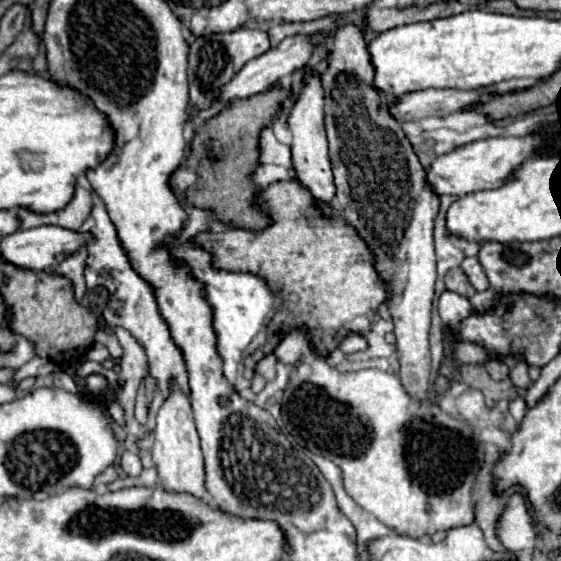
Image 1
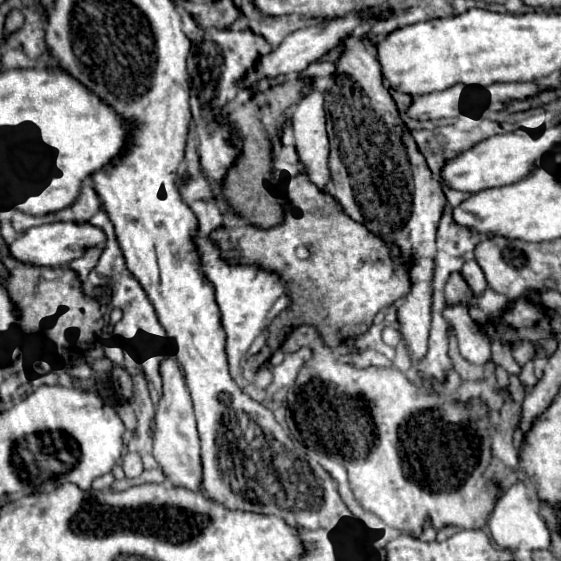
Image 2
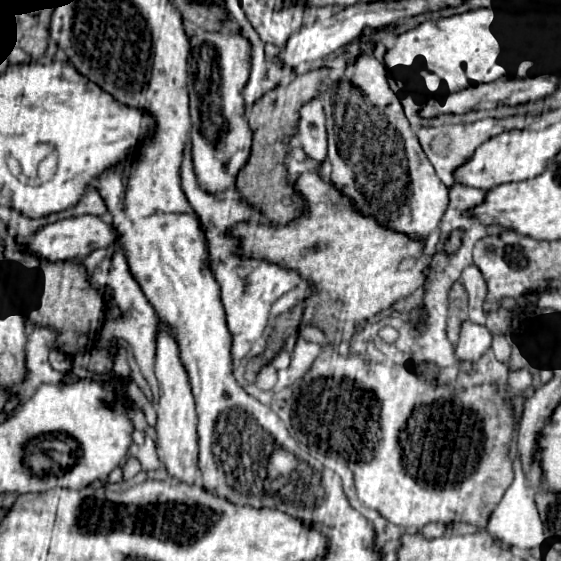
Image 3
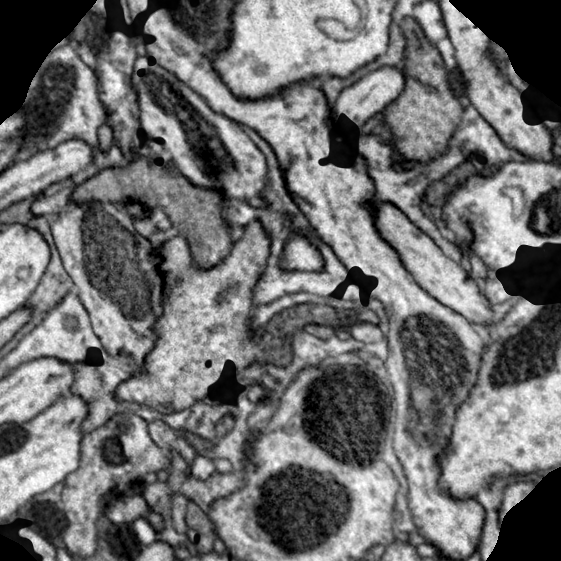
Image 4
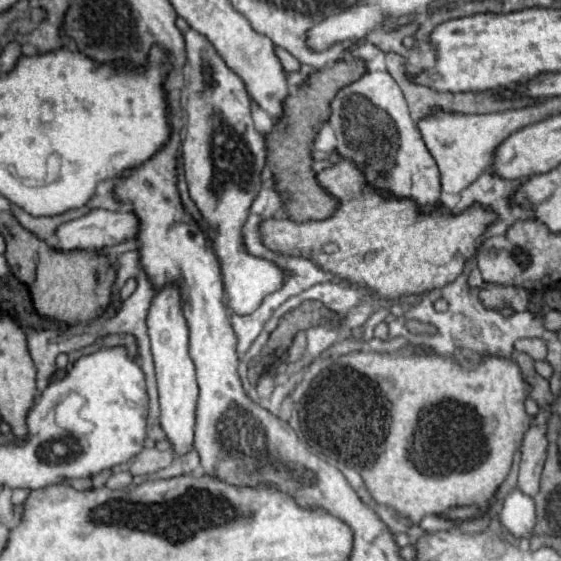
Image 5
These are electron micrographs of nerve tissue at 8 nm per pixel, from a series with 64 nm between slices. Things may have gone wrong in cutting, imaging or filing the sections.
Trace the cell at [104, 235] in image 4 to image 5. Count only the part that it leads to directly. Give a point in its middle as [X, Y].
[373, 128]

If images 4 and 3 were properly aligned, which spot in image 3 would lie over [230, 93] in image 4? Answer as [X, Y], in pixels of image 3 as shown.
[165, 125]

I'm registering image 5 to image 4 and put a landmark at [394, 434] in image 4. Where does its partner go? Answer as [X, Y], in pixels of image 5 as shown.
[329, 466]

